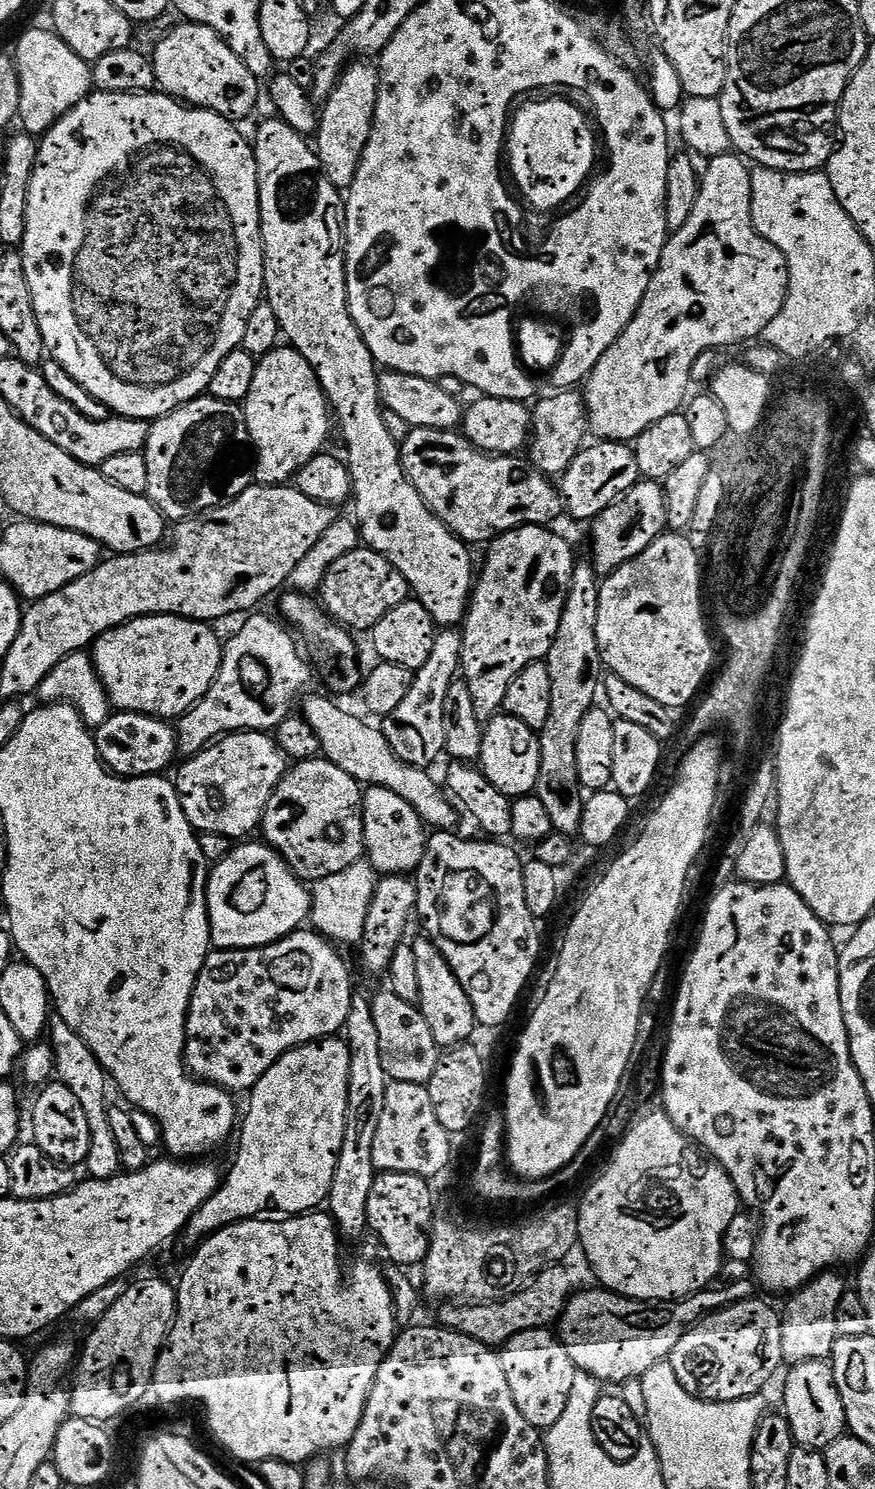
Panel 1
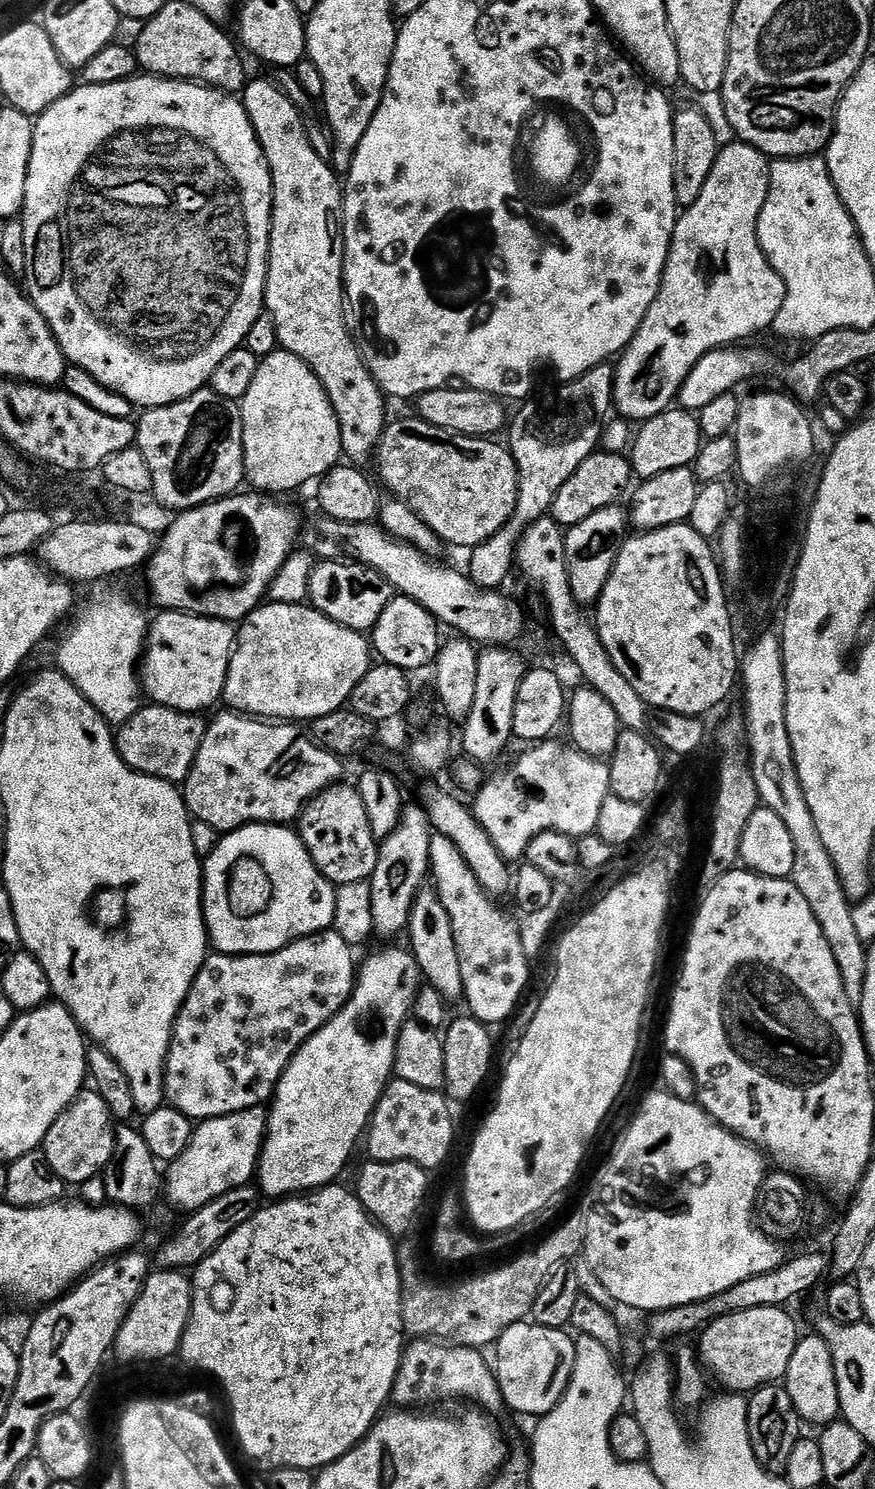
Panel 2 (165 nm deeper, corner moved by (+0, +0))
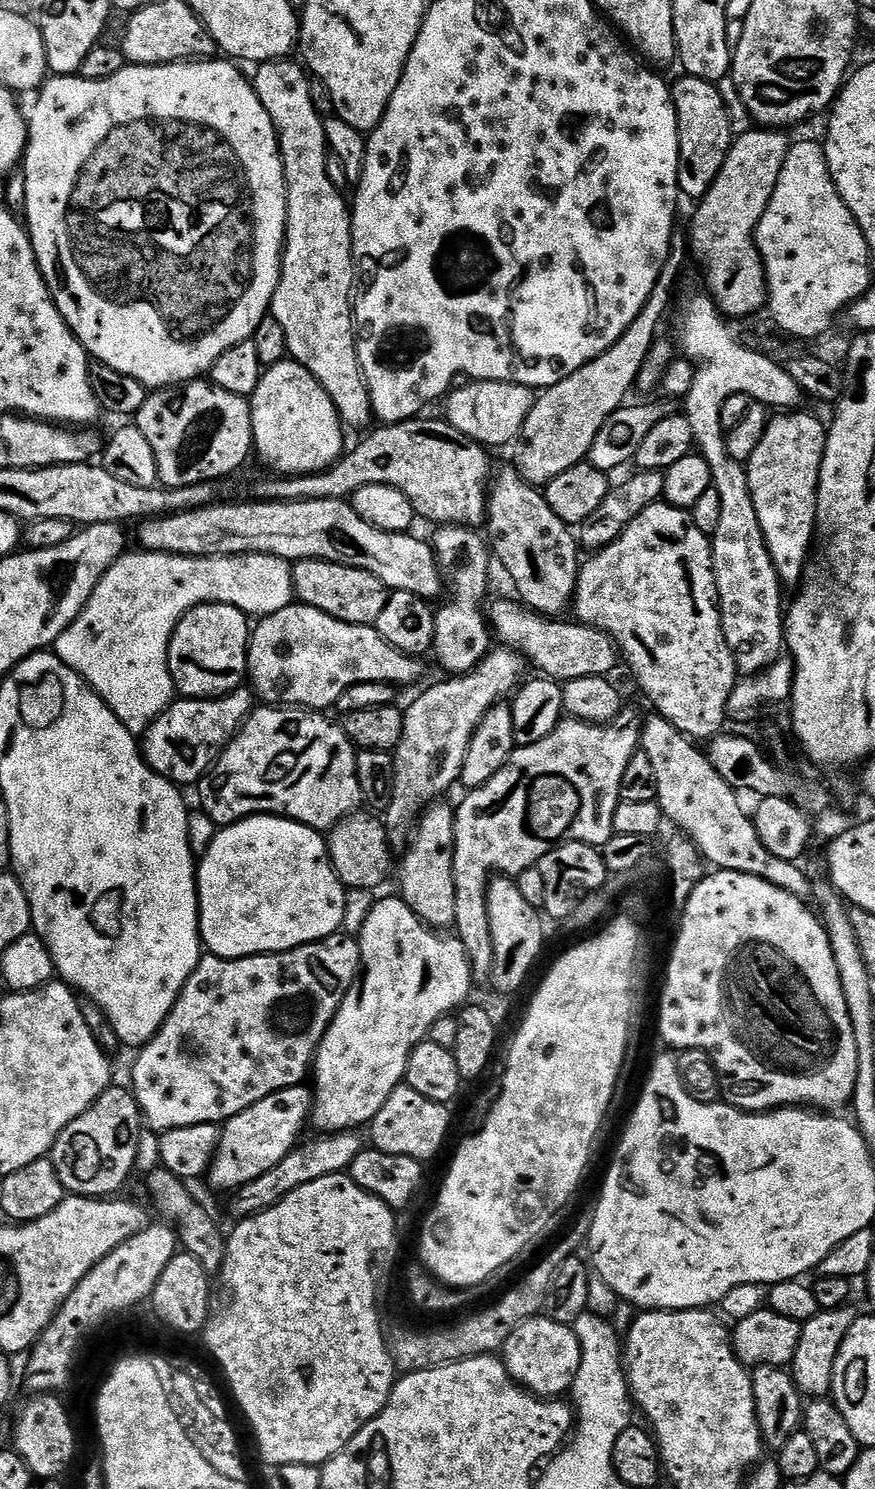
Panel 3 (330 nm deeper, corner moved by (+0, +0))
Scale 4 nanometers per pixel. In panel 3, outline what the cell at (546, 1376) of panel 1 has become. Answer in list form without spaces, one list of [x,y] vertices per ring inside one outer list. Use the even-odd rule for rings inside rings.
[[[541,1314],[522,1322],[518,1330],[514,1330],[510,1338],[506,1338],[502,1349],[502,1359],[506,1370],[521,1388],[541,1398],[560,1398],[571,1389],[574,1378],[578,1374],[578,1366],[582,1362],[582,1346],[578,1346],[578,1338],[570,1324],[554,1322],[550,1317]]]

